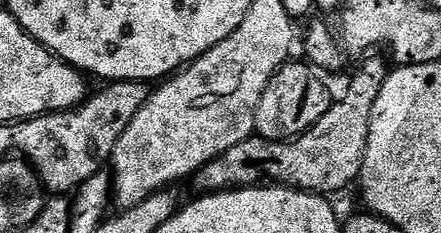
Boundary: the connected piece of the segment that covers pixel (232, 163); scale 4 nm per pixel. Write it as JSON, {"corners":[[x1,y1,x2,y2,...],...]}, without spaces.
{"corners":[[369,55,364,58,365,62,357,69,357,74,349,81,349,86,345,89,345,94,342,97,338,96,334,100,333,105,327,111,327,115,323,115,323,119,319,119,319,123,315,123,306,133,300,133,297,137,287,141,268,141,259,136,248,137,243,139,243,143,235,143,235,147,231,147,231,151,227,151,223,156,216,157,211,163,207,163,197,173,194,173,191,178,191,184,198,190,196,191,201,195,208,195,216,193,218,191,224,191,227,189,247,189,250,185,263,185,266,183,272,183,274,185,288,185,290,189,301,189,305,193,320,193,322,195,333,195,329,193,337,193,340,189,345,189,349,184,356,182,361,175,361,168,365,162,365,152,367,151,367,139,369,138,369,132,371,131,371,111,375,111,375,99,379,99,379,91,383,91,383,83,389,77,391,72,391,65,384,56,373,57,377,55]]}

